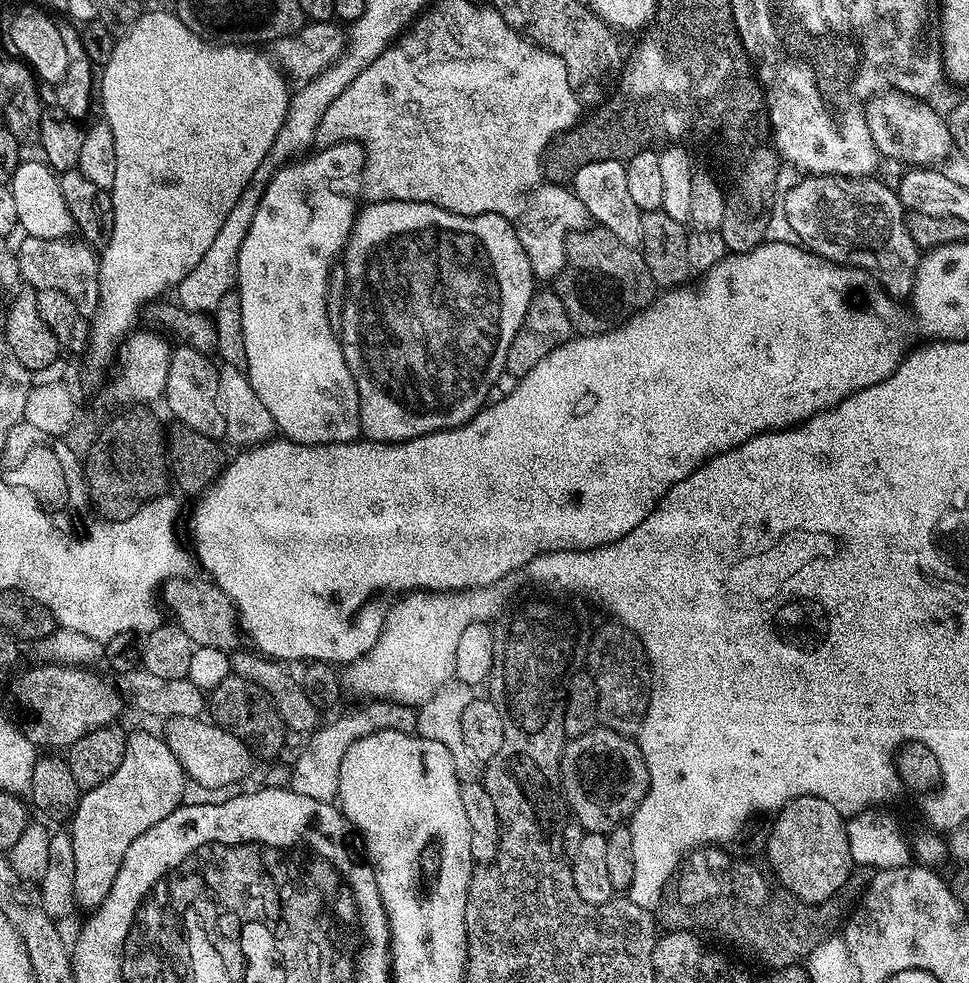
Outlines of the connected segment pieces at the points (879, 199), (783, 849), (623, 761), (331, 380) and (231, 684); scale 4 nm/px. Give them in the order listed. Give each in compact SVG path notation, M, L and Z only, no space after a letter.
M834 176L829 179L820 180L818 177L806 178L805 180L795 181L791 185L792 188L788 193L783 193L782 205L789 218L789 224L793 228L793 232L796 235L797 241L803 247L807 248L810 252L815 252L817 256L822 256L827 260L832 260L835 264L847 264L849 268L863 268L866 272L871 272L877 280L880 281L885 292L893 298L899 298L913 291L916 282L916 268L920 265L920 258L922 255L921 249L916 247L914 238L910 238L910 234L906 230L904 225L904 218L906 215L906 209L903 204L900 203L899 195L895 191L892 192L883 184L882 181L876 180L877 178L861 178L858 176Z
M799 796L779 809L771 821L772 833L766 849L766 857L768 856L769 862L772 863L771 875L778 881L779 887L785 888L806 904L825 904L853 879L854 861L851 856L848 826L845 817L840 817L840 812L841 809L837 805L817 796Z
M597 726L591 732L565 743L560 763L560 783L570 812L572 808L571 815L584 827L585 832L607 834L612 829L631 821L633 814L636 813L636 807L648 793L648 771L640 753L640 745L633 737Z
M352 141L330 144L316 151L291 161L272 176L262 190L256 213L250 222L250 230L242 242L242 250L236 263L236 288L240 294L242 334L246 342L246 358L243 367L246 369L250 386L254 386L254 394L258 394L258 398L262 398L262 406L270 410L270 418L274 418L279 435L283 439L293 440L295 444L349 444L351 440L361 439L362 436L360 399L354 378L346 366L346 358L342 354L342 346L337 329L334 327L333 317L332 320L328 317L328 267L331 266L335 256L337 259L338 254L343 253L344 245L348 243L348 235L352 232L352 223L357 218L358 208L357 205L352 205L350 197L336 192L332 183L335 180L344 180L347 176L354 175L355 172L357 175L363 167L364 153L360 145Z
M230 674L226 678L222 678L222 682L218 682L216 688L211 689L210 716L218 727L225 728L227 732L234 734L234 738L243 742L253 757L260 759L261 756L264 760L272 760L284 748L284 736L286 737L284 719L278 714L272 699L262 690L262 686L258 686L246 676Z

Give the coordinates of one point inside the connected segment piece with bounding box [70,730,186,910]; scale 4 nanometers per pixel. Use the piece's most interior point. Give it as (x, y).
(150, 783)

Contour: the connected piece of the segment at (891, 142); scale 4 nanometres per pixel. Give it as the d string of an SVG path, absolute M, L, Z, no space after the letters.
M889 91L868 100L864 106L866 126L870 130L873 146L881 157L901 160L904 166L932 166L948 151L953 151L952 135L947 119L939 116L928 105L927 99L919 96L907 96L904 92Z

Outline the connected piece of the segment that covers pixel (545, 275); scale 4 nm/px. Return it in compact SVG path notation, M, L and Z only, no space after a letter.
M541 183L531 189L528 201L522 204L522 211L515 221L518 242L522 242L522 250L526 250L526 258L530 258L533 277L540 276L548 282L555 281L564 265L564 241L571 232L577 231L589 223L590 217L586 206L576 197L571 187L563 184Z

